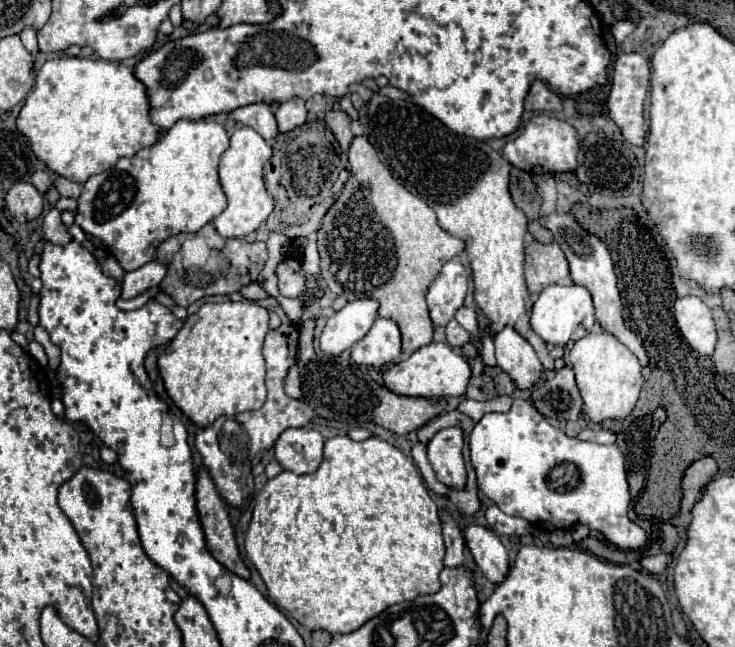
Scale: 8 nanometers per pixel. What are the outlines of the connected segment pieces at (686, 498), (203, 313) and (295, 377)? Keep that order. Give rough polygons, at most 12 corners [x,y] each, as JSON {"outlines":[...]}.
{"outlines":[[[713,458],[693,462],[683,478],[683,500],[673,526],[687,528],[691,510],[719,468]],[[205,302],[159,354],[199,428],[265,402],[269,312]],[[293,364],[285,376],[285,392],[301,400],[301,380]]]}

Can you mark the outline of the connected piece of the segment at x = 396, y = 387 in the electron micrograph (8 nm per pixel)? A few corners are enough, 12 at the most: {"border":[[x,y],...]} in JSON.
{"border":[[431,342],[393,364],[395,394],[463,396],[471,366]]}

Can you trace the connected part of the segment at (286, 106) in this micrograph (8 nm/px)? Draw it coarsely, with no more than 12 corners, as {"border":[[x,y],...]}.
{"border":[[293,98],[275,110],[279,132],[305,124],[305,100]]}

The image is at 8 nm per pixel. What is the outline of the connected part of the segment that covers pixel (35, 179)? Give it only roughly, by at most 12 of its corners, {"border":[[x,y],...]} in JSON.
{"border":[[35,172],[31,184],[45,194],[51,188],[47,172]]}

